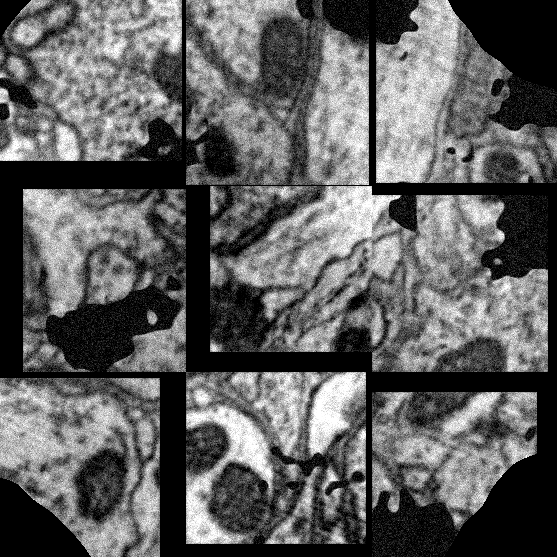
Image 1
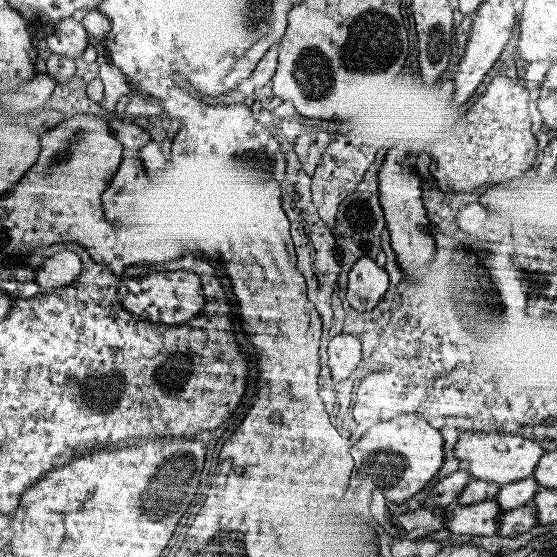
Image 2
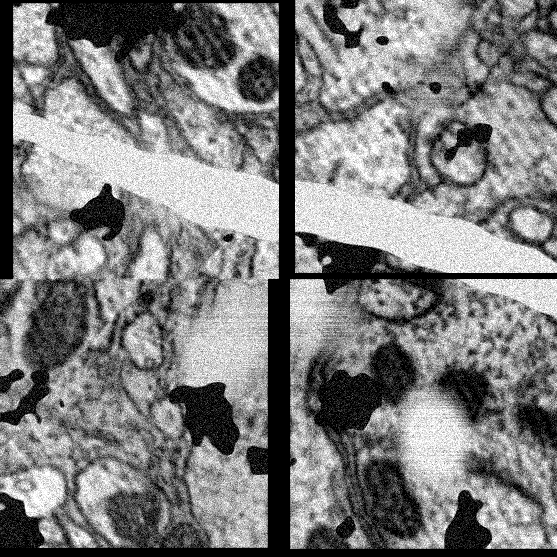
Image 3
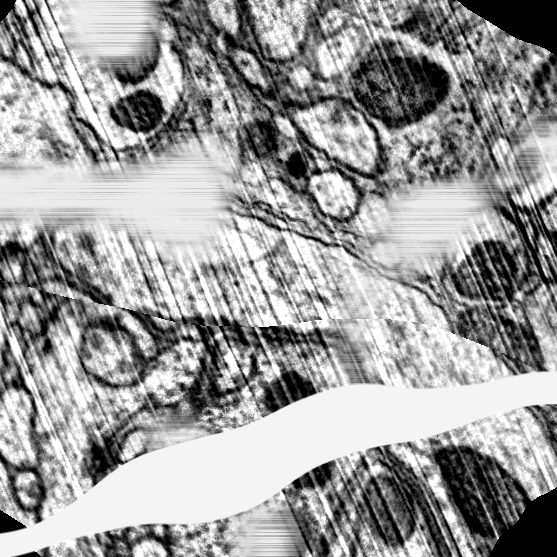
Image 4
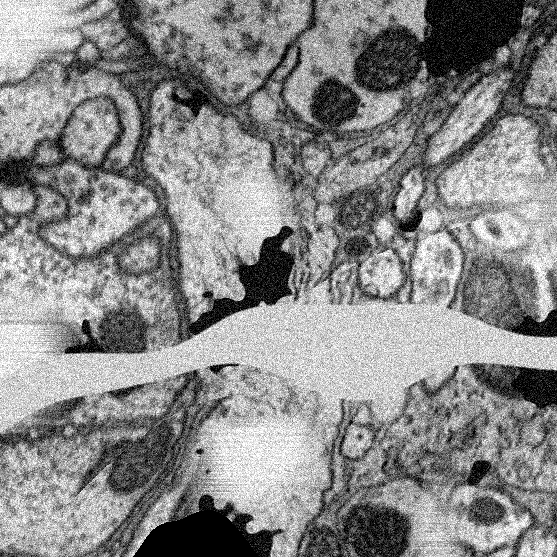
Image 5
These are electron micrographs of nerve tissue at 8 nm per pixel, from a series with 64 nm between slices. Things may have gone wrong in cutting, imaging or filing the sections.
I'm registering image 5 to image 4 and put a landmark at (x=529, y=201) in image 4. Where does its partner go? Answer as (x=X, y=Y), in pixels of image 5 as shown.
(x=460, y=531)

